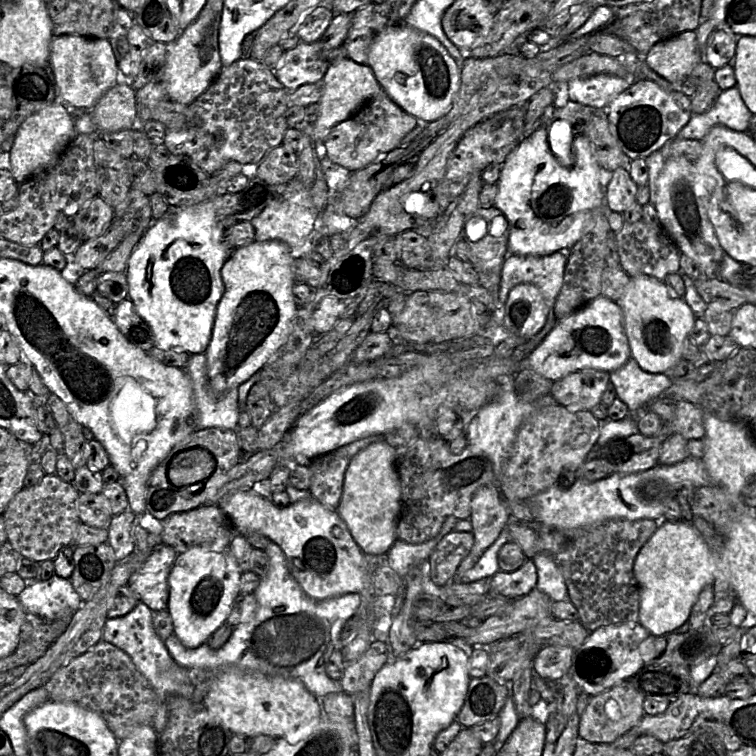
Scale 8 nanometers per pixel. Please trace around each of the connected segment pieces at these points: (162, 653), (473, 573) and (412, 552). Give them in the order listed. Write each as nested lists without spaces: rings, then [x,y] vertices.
[[[139,602],[127,614],[107,619],[102,633],[102,641],[108,642],[123,650],[132,660],[136,668],[148,680],[156,692],[160,706],[153,718],[153,727],[159,734],[167,723],[166,699],[173,696],[182,696],[192,699],[195,685],[191,682],[188,669],[180,666],[170,655],[164,642],[154,630],[153,616],[158,611],[150,609],[143,602]]]
[[[504,528],[495,542],[483,553],[476,564],[462,574],[459,581],[462,583],[472,583],[479,580],[488,580],[492,577],[500,570],[498,552],[508,542],[512,542],[512,538],[508,530]]]
[[[454,516],[447,517],[439,533],[434,538],[423,543],[410,544],[396,539],[386,554],[393,569],[404,579],[413,567],[424,561],[428,561],[440,541],[447,534],[454,531],[458,520]]]

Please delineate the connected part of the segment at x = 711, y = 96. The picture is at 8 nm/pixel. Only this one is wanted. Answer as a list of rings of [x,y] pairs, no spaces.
[[[701,61],[685,80],[695,80],[697,90],[691,98],[691,112],[693,115],[707,112],[715,103],[722,91],[715,80],[715,68],[707,62]]]

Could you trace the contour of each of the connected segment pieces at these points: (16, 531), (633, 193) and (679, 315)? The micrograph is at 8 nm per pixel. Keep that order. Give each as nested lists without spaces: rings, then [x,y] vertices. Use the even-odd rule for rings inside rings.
[[[45,475],[39,484],[23,487],[2,514],[9,547],[25,559],[38,563],[53,561],[60,550],[75,543],[80,524],[79,495],[71,483],[62,481],[56,475]]]
[[[618,168],[613,172],[606,189],[606,203],[612,212],[623,213],[637,203],[639,187],[632,180],[629,171]]]
[[[647,276],[633,277],[622,297],[616,302],[623,312],[624,330],[631,358],[642,370],[649,373],[665,373],[681,359],[684,342],[689,337],[697,317],[683,298],[675,294],[665,282]]]

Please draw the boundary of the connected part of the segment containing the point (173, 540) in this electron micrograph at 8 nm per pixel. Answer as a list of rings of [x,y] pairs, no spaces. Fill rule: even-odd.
[[[202,505],[185,512],[177,512],[162,520],[161,541],[177,553],[183,553],[194,546],[202,546],[213,551],[229,549],[235,535],[226,514],[218,505]]]

